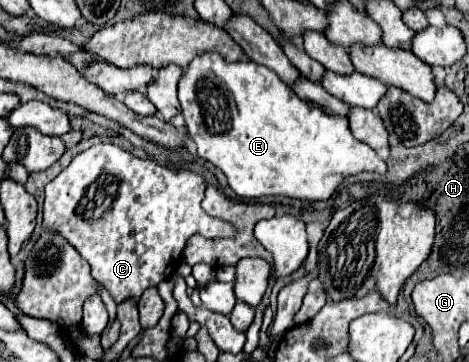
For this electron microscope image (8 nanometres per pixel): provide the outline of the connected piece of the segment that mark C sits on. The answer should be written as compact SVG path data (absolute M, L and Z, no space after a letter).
M99 144L99 146L91 146L89 150L77 154L73 158L73 162L53 182L47 184L47 188L45 188L45 208L43 208L43 228L51 228L51 230L63 234L63 238L67 238L77 248L77 252L91 264L91 276L111 292L111 296L113 296L113 300L117 304L121 304L125 300L135 300L137 302L141 298L141 294L149 286L157 286L159 282L163 282L163 280L173 276L177 262L181 262L183 248L185 248L187 240L193 234L203 234L205 238L221 238L221 236L229 236L231 238L231 234L235 234L235 230L231 230L231 226L227 226L227 222L219 222L217 218L211 218L209 214L203 212L201 200L203 200L205 188L207 188L207 182L205 182L205 178L201 174L195 174L191 170L175 170L171 166L159 166L151 158L141 160L141 158L133 156L131 152L123 150L117 144Z

